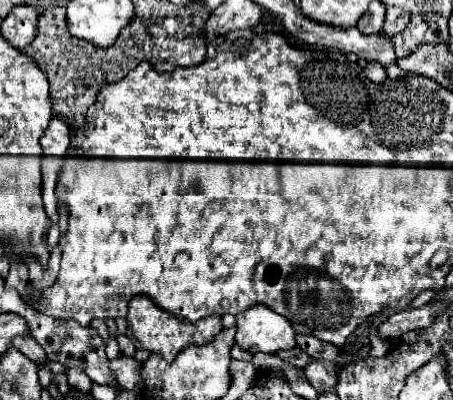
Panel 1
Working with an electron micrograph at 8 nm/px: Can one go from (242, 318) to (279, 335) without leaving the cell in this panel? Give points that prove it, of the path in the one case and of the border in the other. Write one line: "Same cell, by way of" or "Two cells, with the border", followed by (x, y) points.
Same cell, by way of (248, 324), (262, 316)

